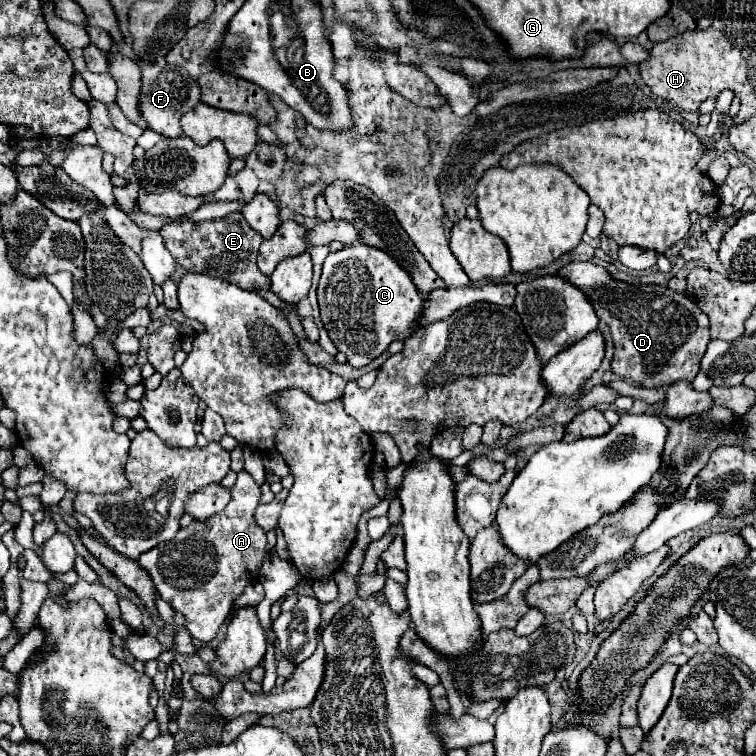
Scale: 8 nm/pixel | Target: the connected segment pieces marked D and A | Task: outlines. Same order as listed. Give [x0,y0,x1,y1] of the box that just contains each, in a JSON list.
[[560,262,710,388],[140,472,270,642]]

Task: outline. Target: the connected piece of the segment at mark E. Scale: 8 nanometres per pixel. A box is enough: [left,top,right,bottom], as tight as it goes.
[160,212,270,290]

